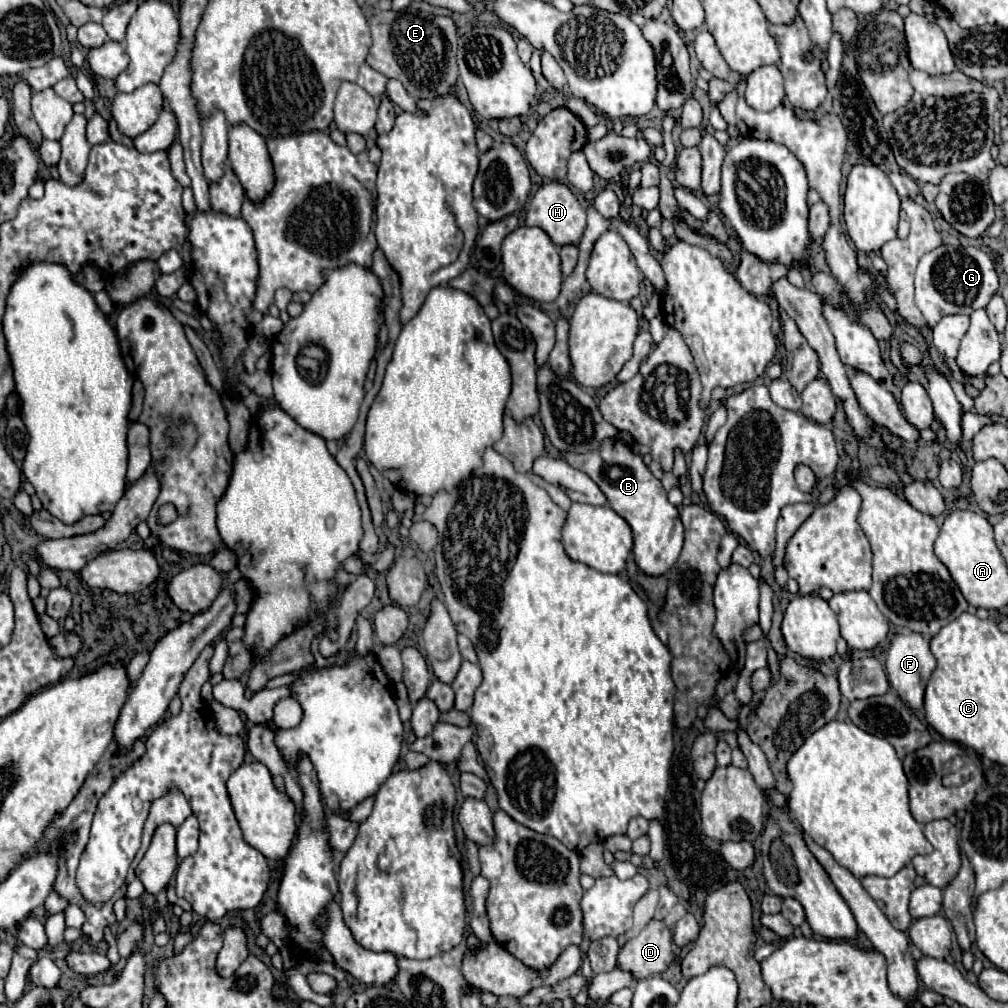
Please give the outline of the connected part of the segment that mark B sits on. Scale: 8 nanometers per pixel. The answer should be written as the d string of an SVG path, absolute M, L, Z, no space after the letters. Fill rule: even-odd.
M617 438L603 440L603 448L599 448L599 452L561 452L561 458L573 468L585 472L601 488L607 504L627 520L635 538L633 554L637 566L651 576L665 574L679 558L679 552L683 548L683 524L677 508L667 500L667 490L649 472L643 458Z

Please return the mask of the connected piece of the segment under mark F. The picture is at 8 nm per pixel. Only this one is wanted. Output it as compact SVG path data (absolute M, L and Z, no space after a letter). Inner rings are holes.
M897 632L893 634L889 648L887 648L887 658L885 658L885 668L887 668L887 678L893 690L899 694L901 700L905 700L913 710L923 708L923 696L925 696L925 686L935 670L937 660L929 650L929 640L923 638L919 632Z

